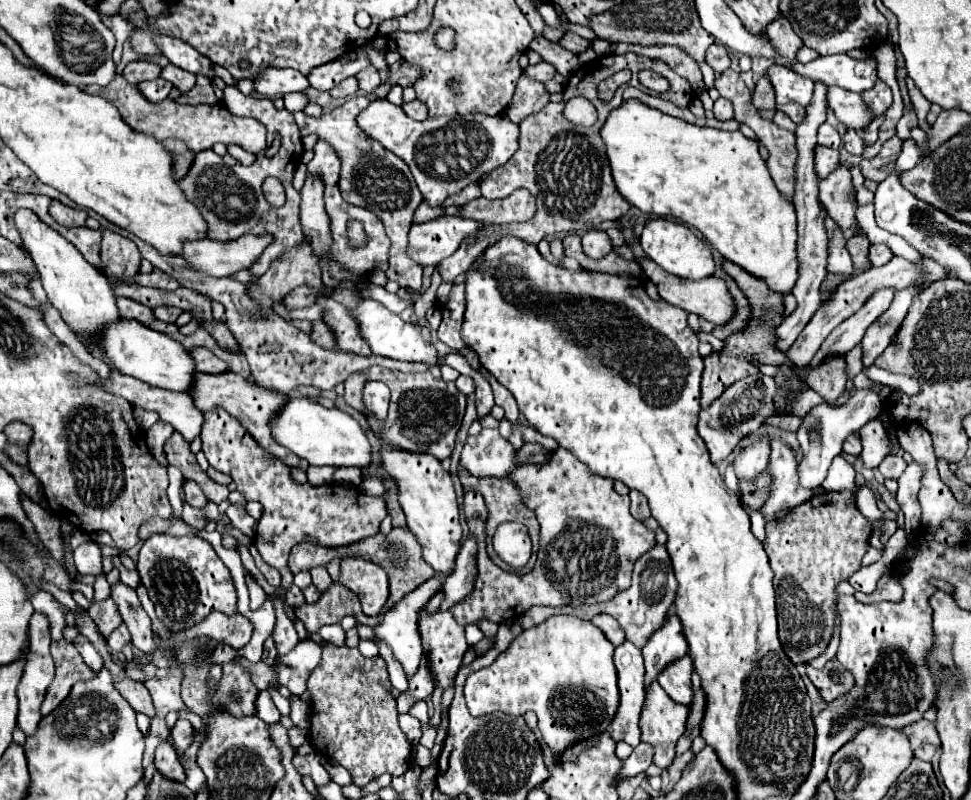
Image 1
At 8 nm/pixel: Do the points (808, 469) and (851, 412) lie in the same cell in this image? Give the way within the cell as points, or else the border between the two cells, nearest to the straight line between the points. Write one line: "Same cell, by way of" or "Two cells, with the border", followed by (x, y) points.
Same cell, by way of (814, 472)

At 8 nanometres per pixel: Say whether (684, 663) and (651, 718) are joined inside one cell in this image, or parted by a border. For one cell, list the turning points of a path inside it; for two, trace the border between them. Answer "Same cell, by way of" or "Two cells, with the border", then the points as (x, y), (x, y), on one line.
Two cells, with the border (657, 682), (672, 701), (689, 707)

